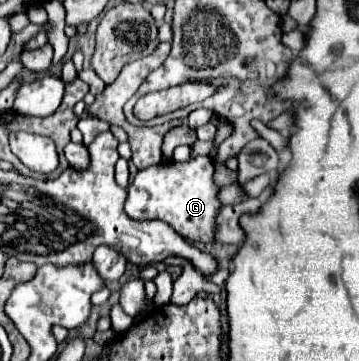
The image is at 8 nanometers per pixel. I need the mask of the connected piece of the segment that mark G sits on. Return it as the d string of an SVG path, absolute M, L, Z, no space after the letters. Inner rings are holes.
M199 155L187 163L171 161L141 169L127 187L125 213L131 219L163 219L187 241L211 243L215 241L217 213L223 207L219 201L221 187L215 183L213 173L215 165L207 155Z

